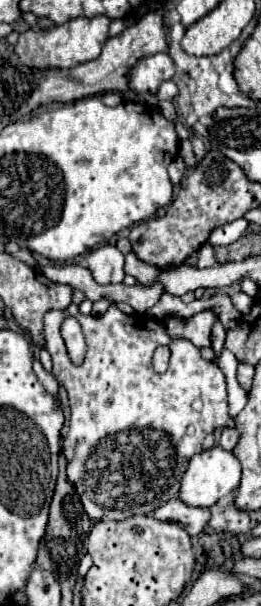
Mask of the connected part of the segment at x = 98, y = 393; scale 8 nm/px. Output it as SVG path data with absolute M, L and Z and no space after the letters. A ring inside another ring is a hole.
M115 303L103 317L81 315L77 305L69 305L63 311L45 313L45 345L53 359L53 375L69 393L71 403L71 429L63 441L67 455L67 479L75 485L75 491L83 503L85 513L93 521L127 519L137 513L153 513L157 507L179 497L181 479L193 455L201 453L205 435L219 427L235 427L235 419L227 409L227 383L223 371L199 355L199 349L189 341L173 341L165 333L165 325L155 319L145 319L145 313L125 315ZM67 317L75 317L83 329L87 341L85 361L73 365L65 341L61 337L61 323ZM159 345L171 347L171 361L165 373L153 371L151 357Z

